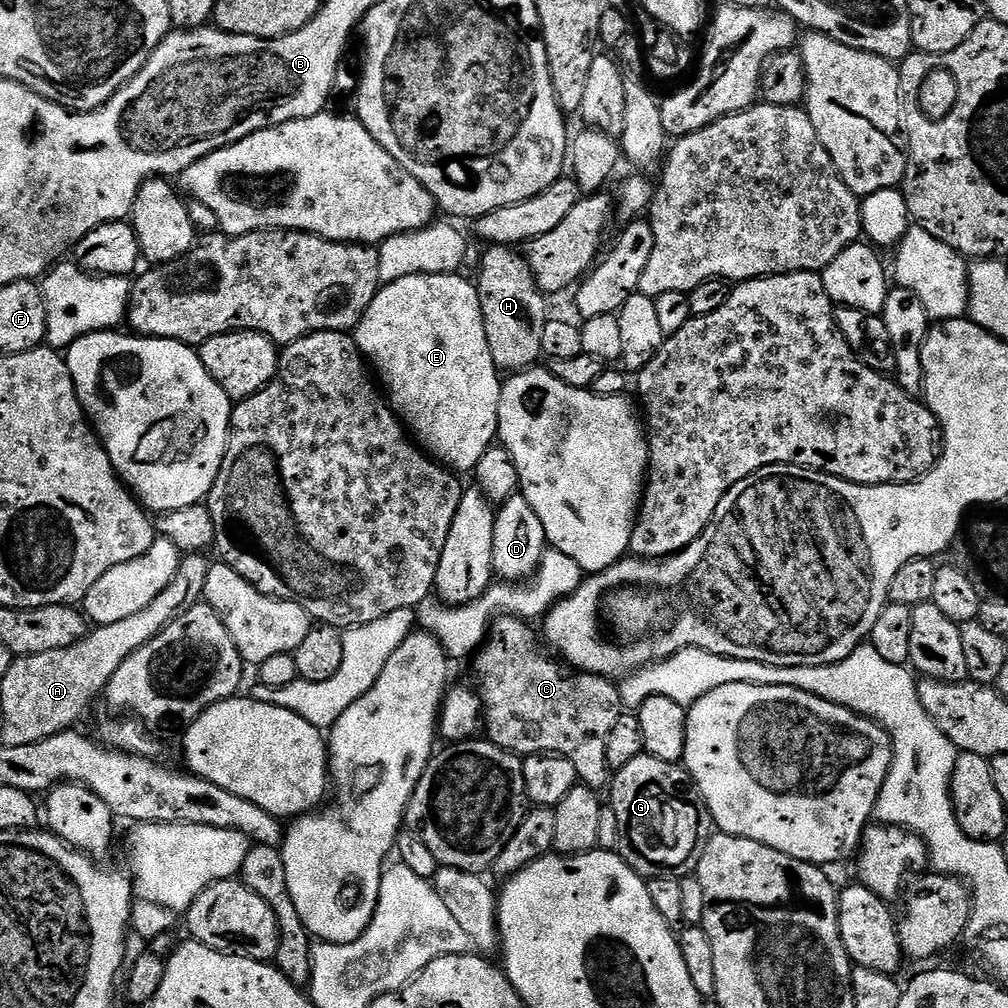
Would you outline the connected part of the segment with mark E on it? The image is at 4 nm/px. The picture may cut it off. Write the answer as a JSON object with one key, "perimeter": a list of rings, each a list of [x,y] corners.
{"perimeter":[[[460,274],[411,276],[410,278],[398,278],[398,282],[385,284],[376,293],[374,302],[370,302],[366,314],[354,329],[354,337],[357,346],[360,348],[360,353],[374,369],[392,411],[400,417],[405,429],[411,433],[415,443],[423,451],[427,452],[437,464],[443,464],[445,468],[457,474],[471,473],[478,466],[482,454],[486,454],[488,449],[497,443],[498,406],[500,405],[500,389],[502,387],[501,369],[496,367],[494,358],[490,358],[490,342],[486,342],[486,326],[482,322],[482,306],[478,302],[475,283],[471,279],[463,280],[462,277],[463,275]]]}

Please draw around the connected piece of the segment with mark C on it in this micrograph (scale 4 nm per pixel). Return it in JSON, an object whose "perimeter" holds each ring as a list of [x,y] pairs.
{"perimeter":[[[497,615],[491,622],[486,639],[475,653],[476,680],[480,683],[478,695],[482,716],[486,721],[487,739],[521,758],[541,754],[570,758],[570,762],[574,762],[576,779],[583,787],[607,789],[610,769],[606,762],[606,738],[610,738],[610,729],[622,715],[620,689],[609,677],[579,671],[561,662],[555,655],[540,656],[545,645],[537,629],[535,632],[531,626],[533,625],[527,619],[514,615]]]}

